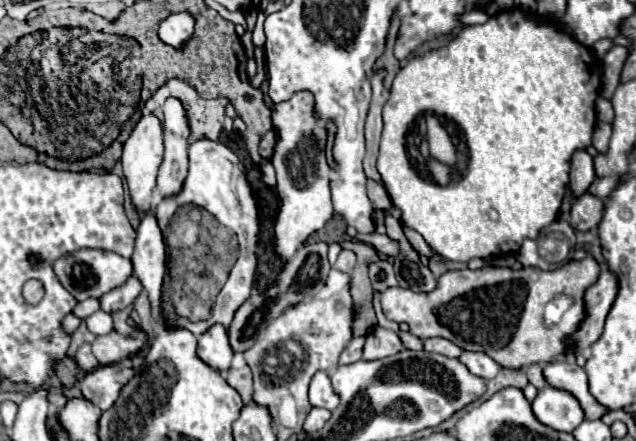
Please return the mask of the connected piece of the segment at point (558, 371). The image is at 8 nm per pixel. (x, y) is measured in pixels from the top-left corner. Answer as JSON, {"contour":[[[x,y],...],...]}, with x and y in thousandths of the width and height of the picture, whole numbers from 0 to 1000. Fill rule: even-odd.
{"contour":[[[892,807],[892,812],[882,812],[882,816],[863,821],[854,834],[854,853],[857,853],[857,862],[866,875],[898,889],[910,907],[910,916],[917,921],[923,948],[945,948],[954,934],[929,898],[923,848],[920,848],[917,834],[907,830],[907,821],[904,821],[901,807]]]}

